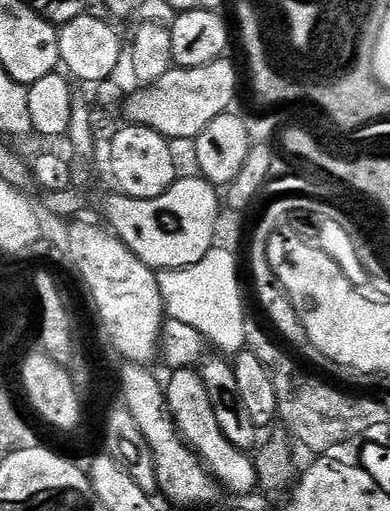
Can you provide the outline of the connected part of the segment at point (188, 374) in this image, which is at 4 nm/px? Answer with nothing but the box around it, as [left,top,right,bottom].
[165,367,260,493]

